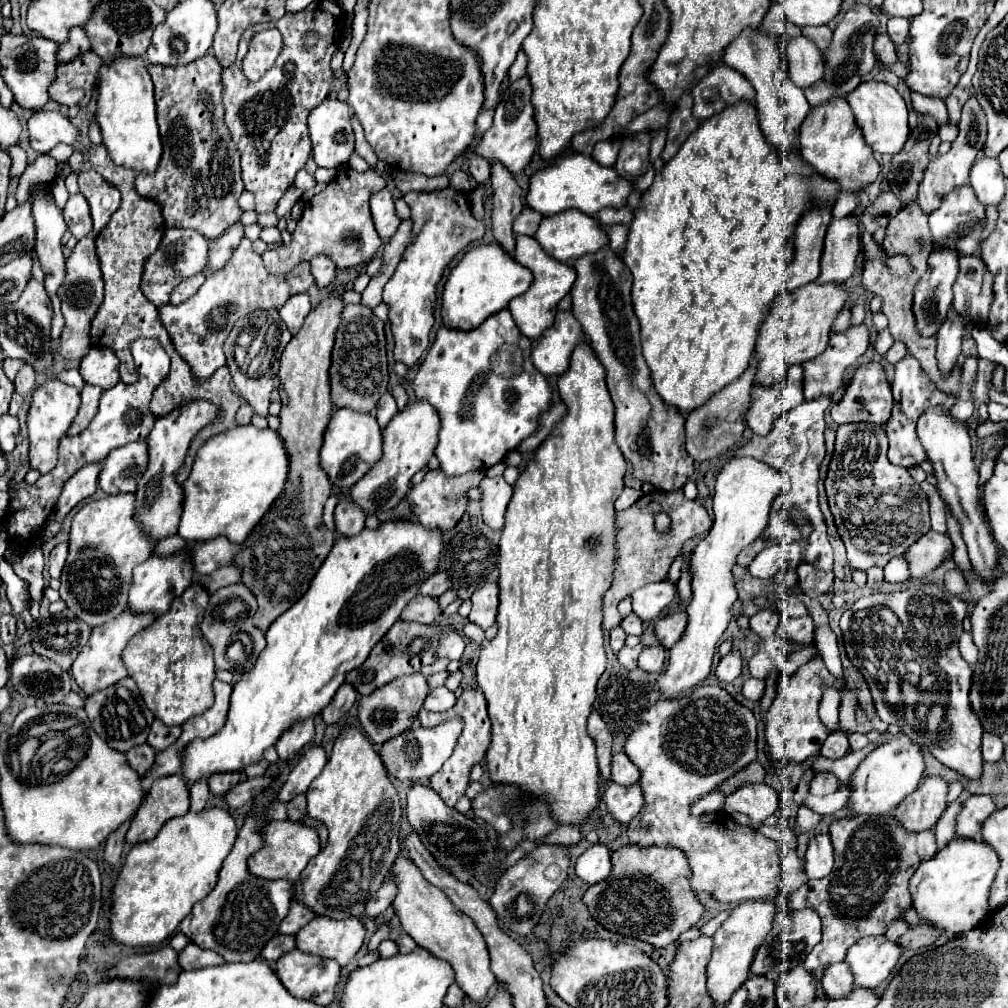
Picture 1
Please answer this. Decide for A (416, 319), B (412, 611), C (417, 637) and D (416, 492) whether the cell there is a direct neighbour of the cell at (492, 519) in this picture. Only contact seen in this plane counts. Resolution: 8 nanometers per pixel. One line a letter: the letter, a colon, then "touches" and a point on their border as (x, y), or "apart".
A: apart
B: apart
C: apart
D: touches (479, 483)

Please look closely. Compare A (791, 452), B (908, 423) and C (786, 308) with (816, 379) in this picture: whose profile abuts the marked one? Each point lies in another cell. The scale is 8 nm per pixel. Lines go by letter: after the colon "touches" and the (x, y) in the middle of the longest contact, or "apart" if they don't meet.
A: touches (817, 397)
B: apart
C: touches (820, 353)

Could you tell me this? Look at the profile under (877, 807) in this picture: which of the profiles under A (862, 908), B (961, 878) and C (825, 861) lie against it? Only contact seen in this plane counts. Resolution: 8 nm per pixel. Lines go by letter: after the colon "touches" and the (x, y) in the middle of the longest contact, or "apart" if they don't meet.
A: touches (870, 816)
B: apart
C: apart

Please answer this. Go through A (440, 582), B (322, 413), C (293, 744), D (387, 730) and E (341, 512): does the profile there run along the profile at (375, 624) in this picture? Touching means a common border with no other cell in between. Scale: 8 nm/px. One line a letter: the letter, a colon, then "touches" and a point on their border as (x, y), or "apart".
A: touches (425, 581)
B: touches (307, 588)
C: touches (290, 727)
D: apart
E: touches (350, 536)

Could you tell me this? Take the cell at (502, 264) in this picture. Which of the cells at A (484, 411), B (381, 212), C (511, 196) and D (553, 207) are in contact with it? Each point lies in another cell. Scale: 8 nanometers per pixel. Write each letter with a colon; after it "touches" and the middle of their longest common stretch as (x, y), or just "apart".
A: touches (478, 325)
B: apart
C: touches (503, 248)
D: apart

